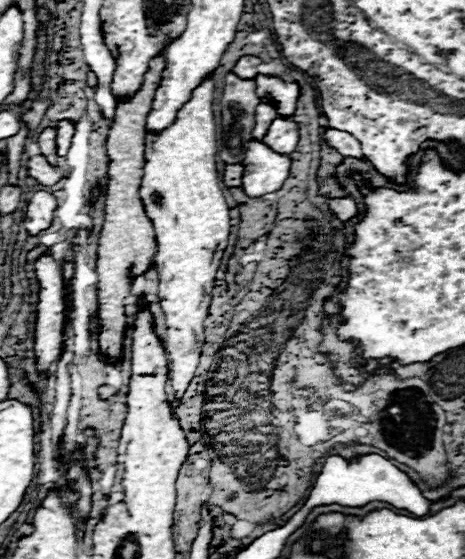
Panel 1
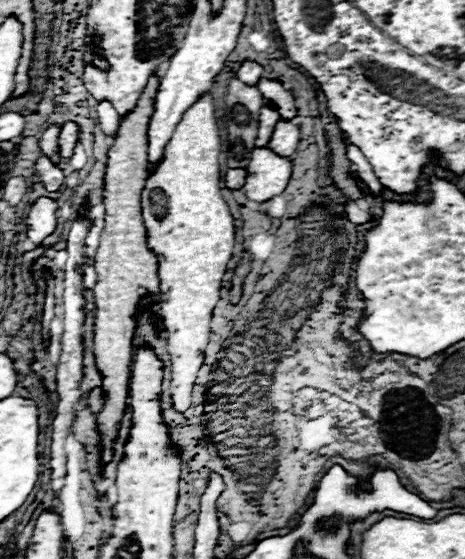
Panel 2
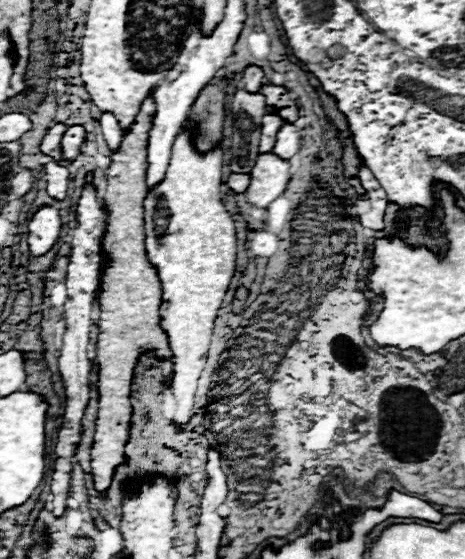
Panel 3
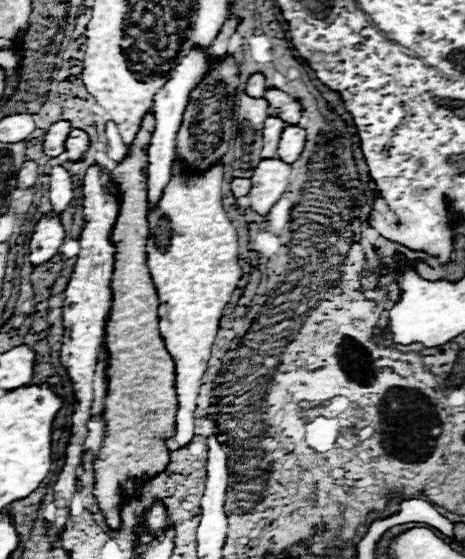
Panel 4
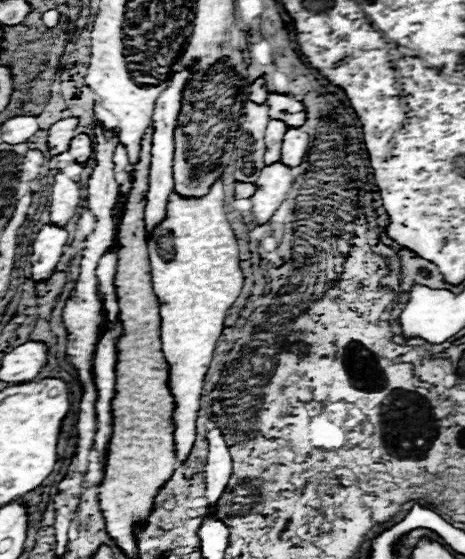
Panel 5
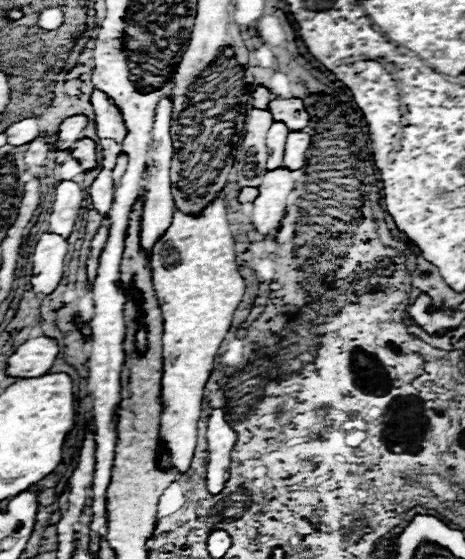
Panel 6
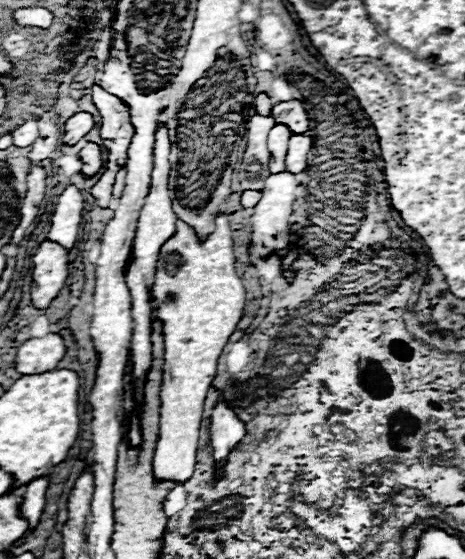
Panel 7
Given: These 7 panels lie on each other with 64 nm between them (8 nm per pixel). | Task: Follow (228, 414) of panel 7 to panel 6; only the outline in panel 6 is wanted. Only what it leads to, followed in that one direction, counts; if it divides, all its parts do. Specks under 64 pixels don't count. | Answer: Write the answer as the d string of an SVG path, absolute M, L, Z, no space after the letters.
M214 408L208 418L208 450L210 462L206 470L206 484L212 494L220 492L230 476L230 452L238 440L238 432L226 420L222 408Z

